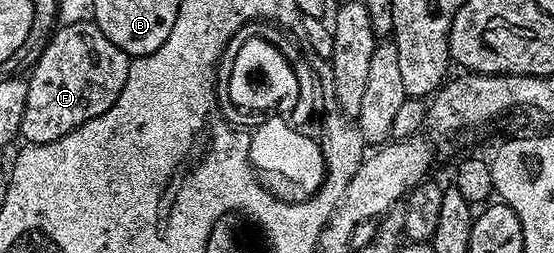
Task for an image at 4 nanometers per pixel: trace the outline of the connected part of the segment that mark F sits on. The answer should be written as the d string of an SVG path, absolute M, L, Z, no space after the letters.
M92 20L60 26L49 37L48 45L28 74L30 77L27 77L27 99L23 107L20 136L26 137L24 140L31 145L55 143L55 139L63 139L63 135L103 115L113 106L115 99L119 99L127 83L130 64L129 54L115 47Z

